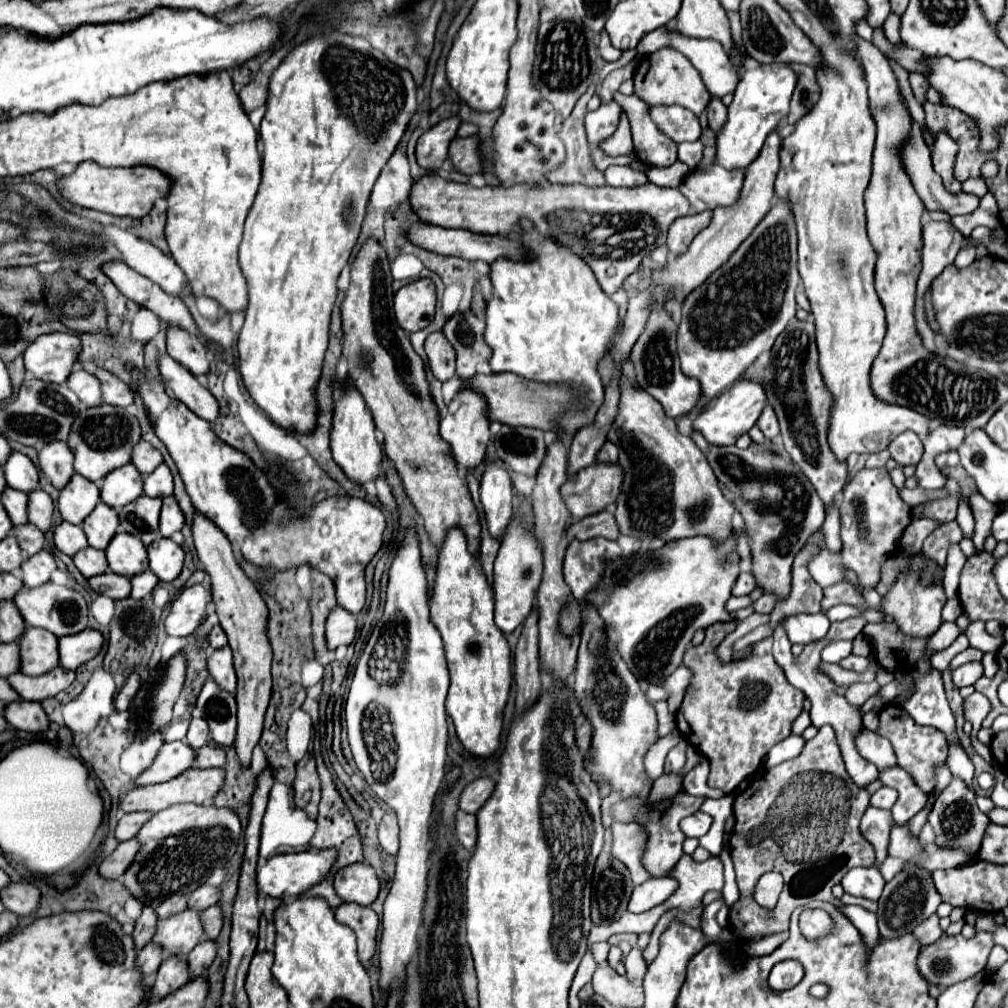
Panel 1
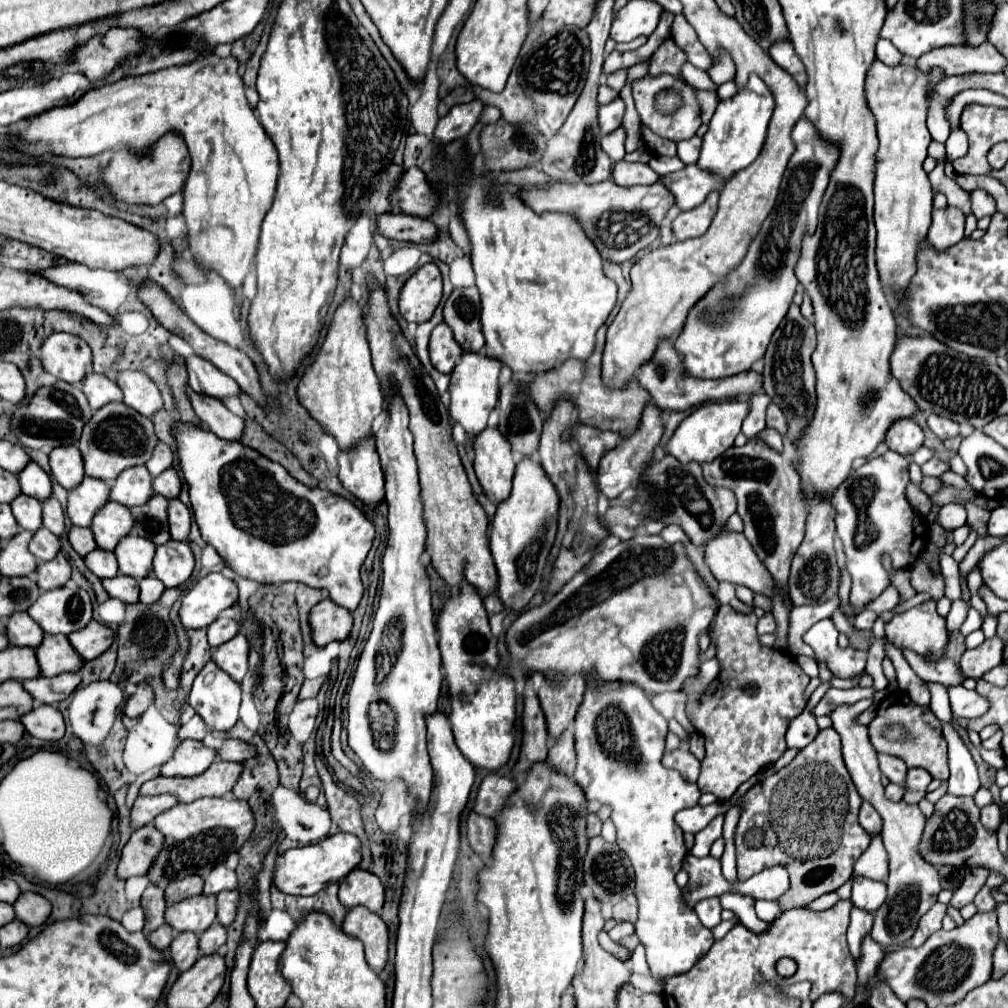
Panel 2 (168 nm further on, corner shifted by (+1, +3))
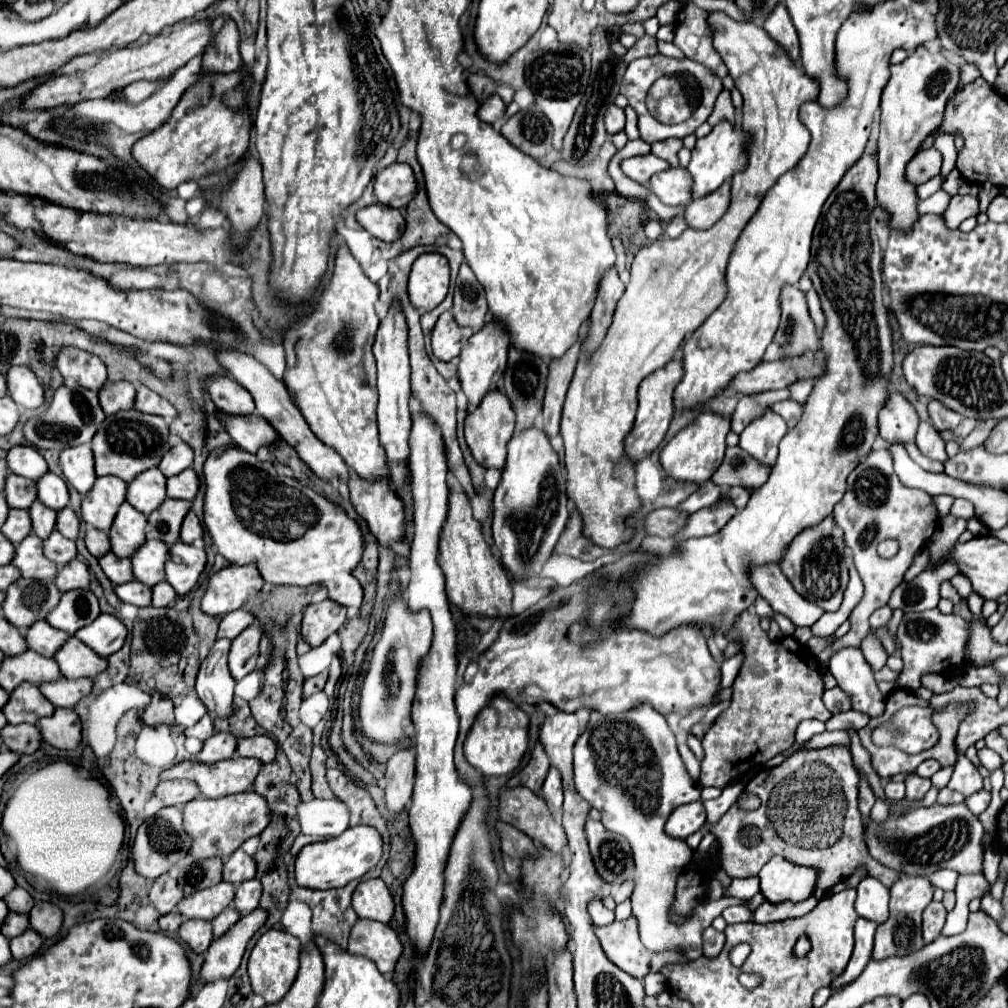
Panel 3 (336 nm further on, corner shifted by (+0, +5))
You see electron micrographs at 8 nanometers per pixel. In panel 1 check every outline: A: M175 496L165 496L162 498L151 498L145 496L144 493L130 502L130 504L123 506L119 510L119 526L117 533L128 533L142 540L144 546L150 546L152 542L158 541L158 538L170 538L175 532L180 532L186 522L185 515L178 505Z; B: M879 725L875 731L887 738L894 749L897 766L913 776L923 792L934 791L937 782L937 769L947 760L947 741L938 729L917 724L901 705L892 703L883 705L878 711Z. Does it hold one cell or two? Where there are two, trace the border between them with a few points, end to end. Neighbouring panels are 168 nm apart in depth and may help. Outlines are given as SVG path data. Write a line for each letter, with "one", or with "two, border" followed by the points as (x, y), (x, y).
A: two, border (163, 499), (158, 517), (158, 529), (161, 536)
B: one

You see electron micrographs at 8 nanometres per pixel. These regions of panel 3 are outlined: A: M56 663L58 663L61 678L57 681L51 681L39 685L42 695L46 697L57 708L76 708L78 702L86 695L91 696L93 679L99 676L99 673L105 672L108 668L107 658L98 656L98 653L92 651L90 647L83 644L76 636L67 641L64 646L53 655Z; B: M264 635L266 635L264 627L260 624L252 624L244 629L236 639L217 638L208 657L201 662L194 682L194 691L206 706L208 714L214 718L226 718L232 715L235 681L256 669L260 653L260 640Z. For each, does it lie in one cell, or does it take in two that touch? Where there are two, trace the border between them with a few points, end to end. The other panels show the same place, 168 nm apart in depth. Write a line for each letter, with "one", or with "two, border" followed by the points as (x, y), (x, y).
A: two, border (61, 676), (73, 679), (89, 677), (92, 680)
B: two, border (232, 640), (227, 661), (229, 673), (235, 680)

